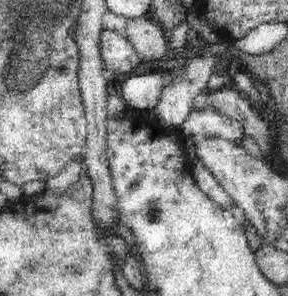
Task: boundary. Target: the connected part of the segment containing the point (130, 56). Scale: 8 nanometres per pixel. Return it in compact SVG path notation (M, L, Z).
M103 30L100 36L102 61L107 75L123 74L139 66L141 56L125 36L113 30Z

